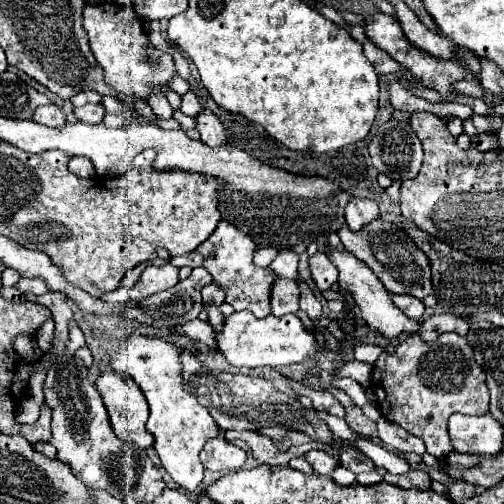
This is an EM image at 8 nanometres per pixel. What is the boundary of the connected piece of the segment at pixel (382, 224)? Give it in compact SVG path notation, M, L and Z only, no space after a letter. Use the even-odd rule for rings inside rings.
M375 219L355 233L347 225L343 225L339 237L345 249L353 253L359 261L363 261L381 279L387 291L399 295L403 293L413 295L417 299L425 299L427 295L433 295L429 257L413 243L413 239L399 225L383 219Z

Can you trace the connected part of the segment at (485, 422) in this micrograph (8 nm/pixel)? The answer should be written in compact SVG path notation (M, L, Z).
M489 413L481 417L451 415L449 435L459 453L497 455L503 447L503 427Z

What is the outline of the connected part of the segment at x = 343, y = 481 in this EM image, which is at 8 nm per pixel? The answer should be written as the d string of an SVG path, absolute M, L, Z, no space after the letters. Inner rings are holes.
M337 467L337 471L333 471L331 477L333 477L333 481L335 481L337 485L343 485L343 487L353 485L353 481L355 481L355 473L347 471L345 467Z

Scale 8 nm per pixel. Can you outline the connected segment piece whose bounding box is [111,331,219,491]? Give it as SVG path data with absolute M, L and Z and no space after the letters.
M121 331L117 333L119 333L117 335L119 347L111 349L111 369L137 381L149 403L151 413L147 421L147 431L155 439L153 447L161 459L163 469L177 485L181 485L187 491L195 491L201 485L205 471L205 467L199 461L199 451L203 449L205 439L217 435L219 427L215 419L209 415L209 411L201 407L199 401L183 389L183 379L179 373L181 353L173 343L161 337L143 337L143 335L135 335L133 341L129 339L129 335Z

